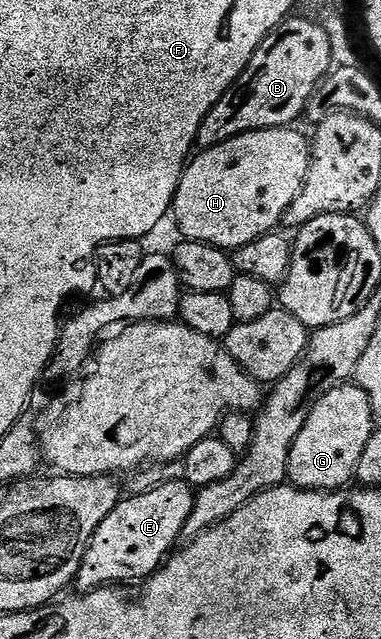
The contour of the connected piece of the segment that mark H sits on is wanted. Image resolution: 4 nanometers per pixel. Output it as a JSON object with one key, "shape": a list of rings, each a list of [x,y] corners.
{"shape":[[[277,126],[276,128],[272,128],[271,130],[253,130],[252,132],[244,132],[243,134],[241,134],[240,136],[236,136],[232,140],[224,140],[224,144],[216,144],[212,148],[208,148],[207,150],[202,150],[201,152],[195,153],[193,157],[191,157],[190,161],[186,164],[186,170],[182,174],[180,184],[176,188],[176,196],[174,197],[174,204],[172,207],[172,222],[174,218],[175,224],[178,225],[179,232],[182,233],[181,237],[187,242],[203,242],[204,244],[212,244],[213,246],[218,246],[219,248],[227,252],[233,252],[235,250],[238,250],[244,244],[252,244],[252,240],[256,240],[260,236],[264,236],[265,234],[277,231],[279,227],[282,226],[282,217],[284,216],[284,212],[292,204],[292,202],[296,200],[298,196],[300,196],[300,192],[304,188],[304,184],[306,183],[306,177],[308,176],[308,172],[310,171],[311,139],[307,137],[307,135],[305,138],[305,136],[302,135],[300,131],[294,129],[298,128],[291,128],[290,126]]]}

